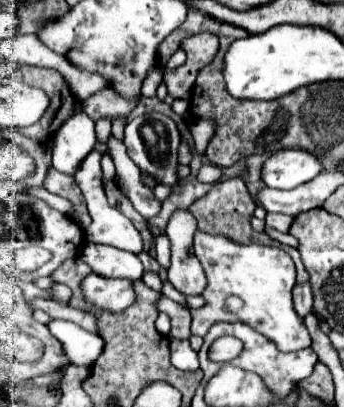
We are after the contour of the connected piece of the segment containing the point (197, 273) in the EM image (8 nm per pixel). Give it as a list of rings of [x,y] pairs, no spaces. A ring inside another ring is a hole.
[[[177,210],[165,228],[171,238],[169,282],[183,294],[201,294],[205,286],[203,268],[191,250],[195,230],[195,218],[187,210]]]

